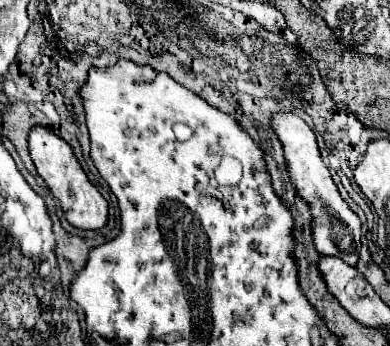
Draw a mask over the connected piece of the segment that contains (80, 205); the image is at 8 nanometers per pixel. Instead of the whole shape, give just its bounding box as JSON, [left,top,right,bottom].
[28,125,108,229]

